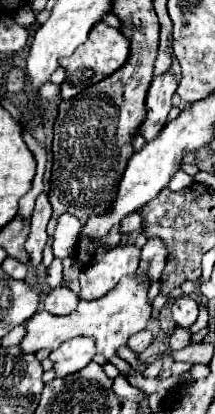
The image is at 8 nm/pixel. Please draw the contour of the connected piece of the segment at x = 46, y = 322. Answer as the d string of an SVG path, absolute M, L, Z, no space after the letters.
M131 274L131 276L125 276L121 278L121 282L117 284L117 288L113 288L109 294L105 294L103 298L97 298L97 300L81 300L79 302L79 308L77 312L73 314L67 314L67 316L53 316L49 312L39 312L35 314L27 324L27 336L23 338L21 342L21 350L25 350L27 354L31 352L37 352L41 348L47 348L47 350L55 350L59 348L65 340L69 338L75 338L75 336L89 336L97 342L97 352L107 356L111 364L115 364L119 368L119 372L127 378L127 382L135 388L139 388L141 392L145 392L147 396L149 394L161 394L161 396L171 396L175 392L175 388L179 386L179 378L177 376L171 376L171 378L143 378L141 372L133 370L129 362L121 360L119 356L115 356L115 350L123 344L127 344L129 336L133 336L135 332L147 328L149 320L151 320L151 312L153 312L153 306L149 302L149 286L151 286L151 278L147 274Z

